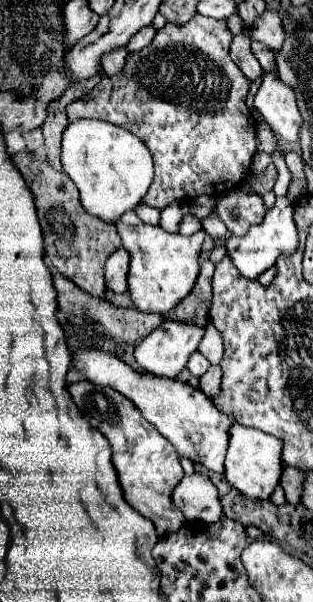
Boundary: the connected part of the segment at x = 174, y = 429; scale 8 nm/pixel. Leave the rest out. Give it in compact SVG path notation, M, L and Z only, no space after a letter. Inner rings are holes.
M80 346L72 350L72 368L84 372L86 380L98 386L110 386L130 398L134 406L142 412L142 416L152 422L162 436L166 436L180 456L188 456L192 462L204 464L208 470L222 474L224 458L226 458L226 442L230 440L230 426L236 424L234 416L218 410L210 396L206 396L200 388L190 386L188 382L172 380L172 378L154 378L152 374L140 374L118 356L102 350Z

